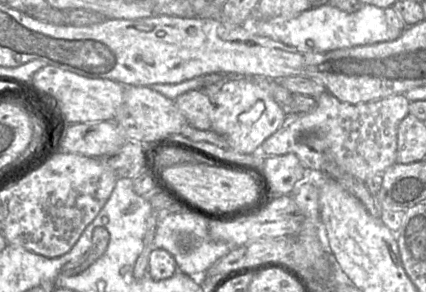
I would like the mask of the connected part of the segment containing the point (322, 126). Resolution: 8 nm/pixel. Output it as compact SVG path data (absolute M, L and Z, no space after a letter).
M327 91L315 99L317 105L312 111L286 115L278 130L261 144L260 153L263 157L294 153L308 170L309 177L315 178L321 174L325 156L329 155L344 171L363 182L396 163L398 126L409 114L410 101L403 94L358 104L342 102Z

